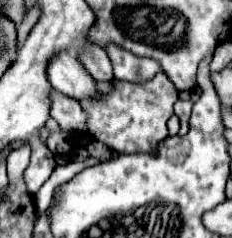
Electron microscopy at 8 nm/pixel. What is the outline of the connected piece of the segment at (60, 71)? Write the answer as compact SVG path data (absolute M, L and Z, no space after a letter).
M61 52L49 62L47 76L51 86L65 94L71 96L73 100L87 100L99 96L97 82L91 78L91 74L79 64L77 58L73 58L69 52Z

